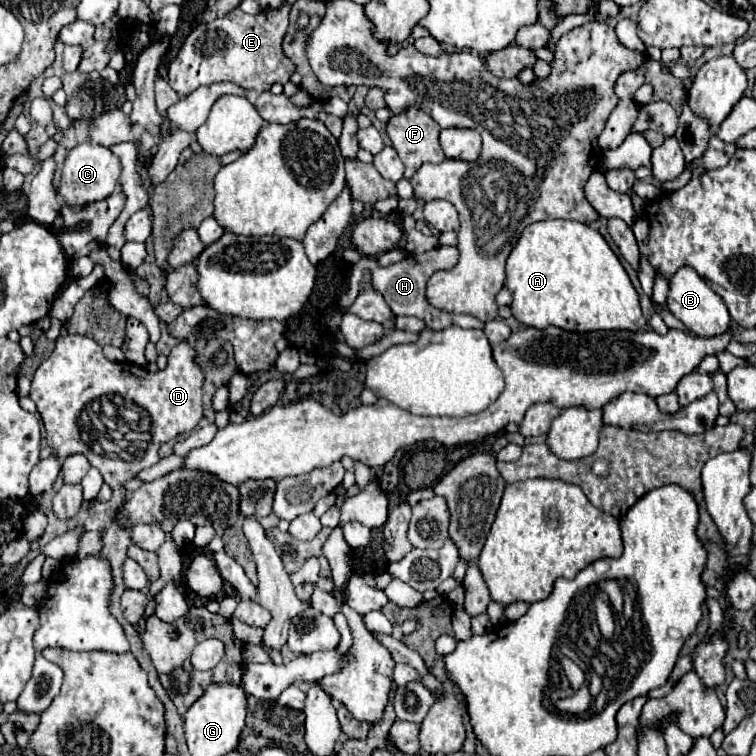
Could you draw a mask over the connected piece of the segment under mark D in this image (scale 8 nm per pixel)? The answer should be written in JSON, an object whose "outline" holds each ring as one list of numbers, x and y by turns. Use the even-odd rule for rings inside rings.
{"outline":[[59,335,55,343,55,351,35,371,29,397,37,405,49,447,59,461,83,453,115,491,141,469,155,465,161,445,199,425,203,417,201,387,205,371,195,361,197,349,193,345,179,341,169,353,167,367,151,373,127,361,109,361,101,345,85,335],[105,401,115,407,115,415,105,413]]}

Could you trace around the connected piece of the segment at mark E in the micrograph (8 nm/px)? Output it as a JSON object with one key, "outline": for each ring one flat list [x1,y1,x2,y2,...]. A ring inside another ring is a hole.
{"outline":[[283,1,279,9,265,9,257,15,247,15,239,7,227,17,195,27,185,39,175,61,169,65,169,85,185,97,201,85,217,81,237,83,255,95,267,91,273,83,287,83,295,65,283,55,281,41,289,25,289,3]]}

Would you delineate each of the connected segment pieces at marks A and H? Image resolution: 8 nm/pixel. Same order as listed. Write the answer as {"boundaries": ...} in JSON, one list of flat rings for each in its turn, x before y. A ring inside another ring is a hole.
{"boundaries":[[[551,219,525,227,507,257,505,287,513,295,513,317,539,331,549,325,565,331,639,331,647,323,621,261,597,229,579,221]],[[435,247,435,249,431,249,427,253,421,253,421,255,407,255,401,263,395,263,391,267,377,267,377,259,373,259,373,257,361,257,361,261,353,265,351,279,349,279,349,291,345,295,341,295,337,299,337,303,343,307,343,311,347,311,347,307,357,299,357,295,361,291,363,271,371,271,371,285,373,285,375,291,379,291,385,297,385,301,391,307,393,315,415,315,415,317,423,319,429,329,445,329,449,325,459,325,459,327,465,327,465,329,483,329,483,323,479,319,475,319,473,315,447,313,447,311,435,309,425,299,425,287,427,287,429,277,433,273,437,273,437,271,453,269,457,265,457,261,459,261,457,247]]]}

